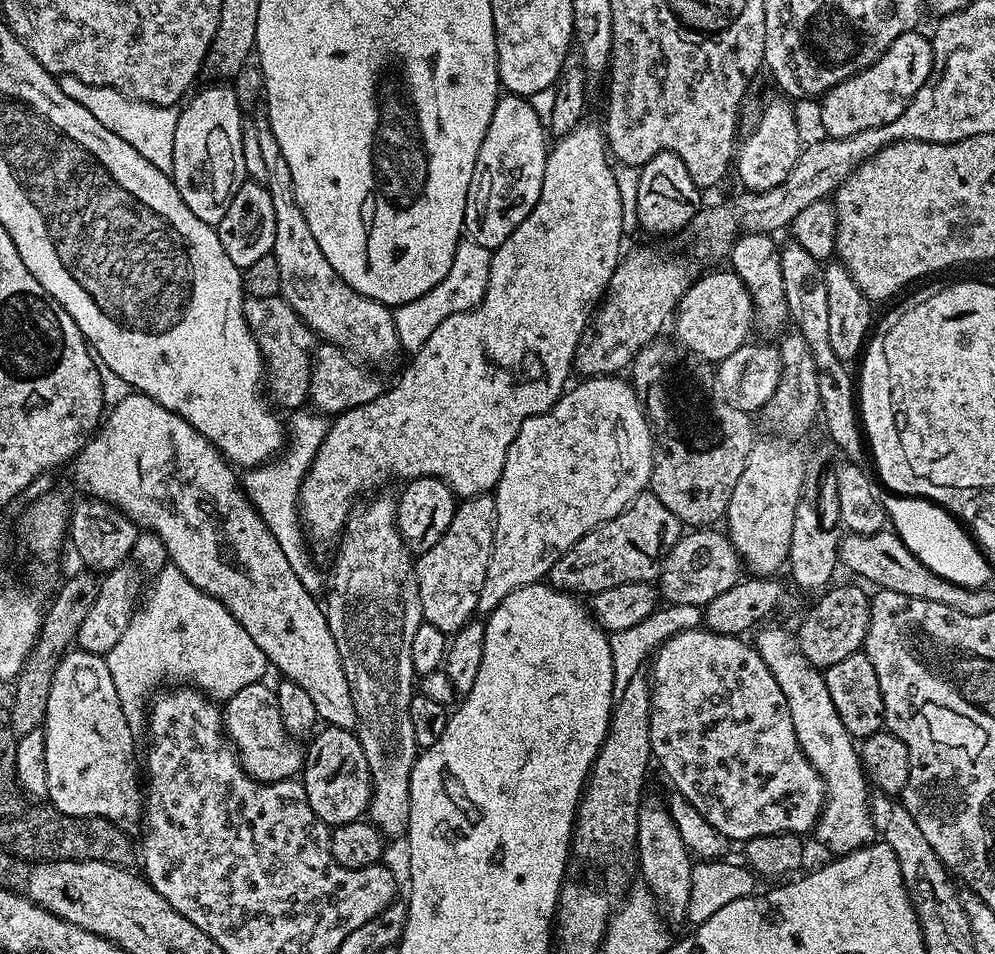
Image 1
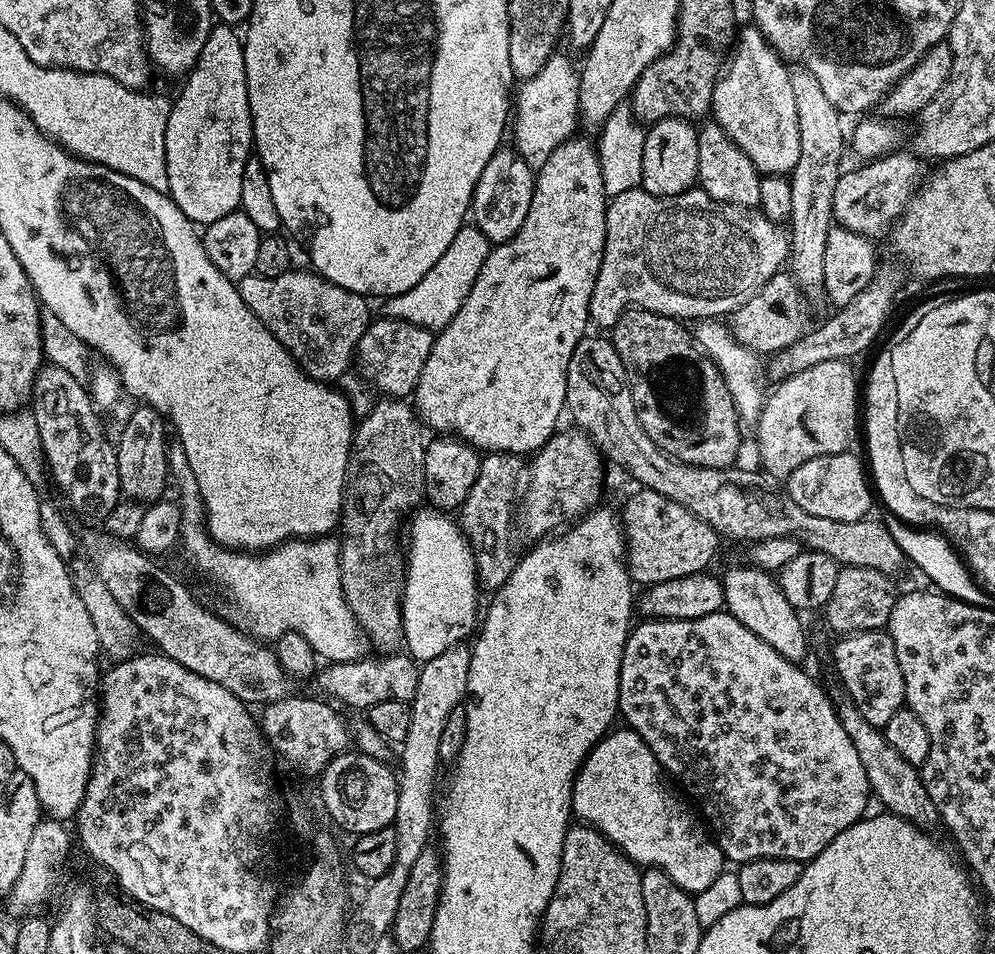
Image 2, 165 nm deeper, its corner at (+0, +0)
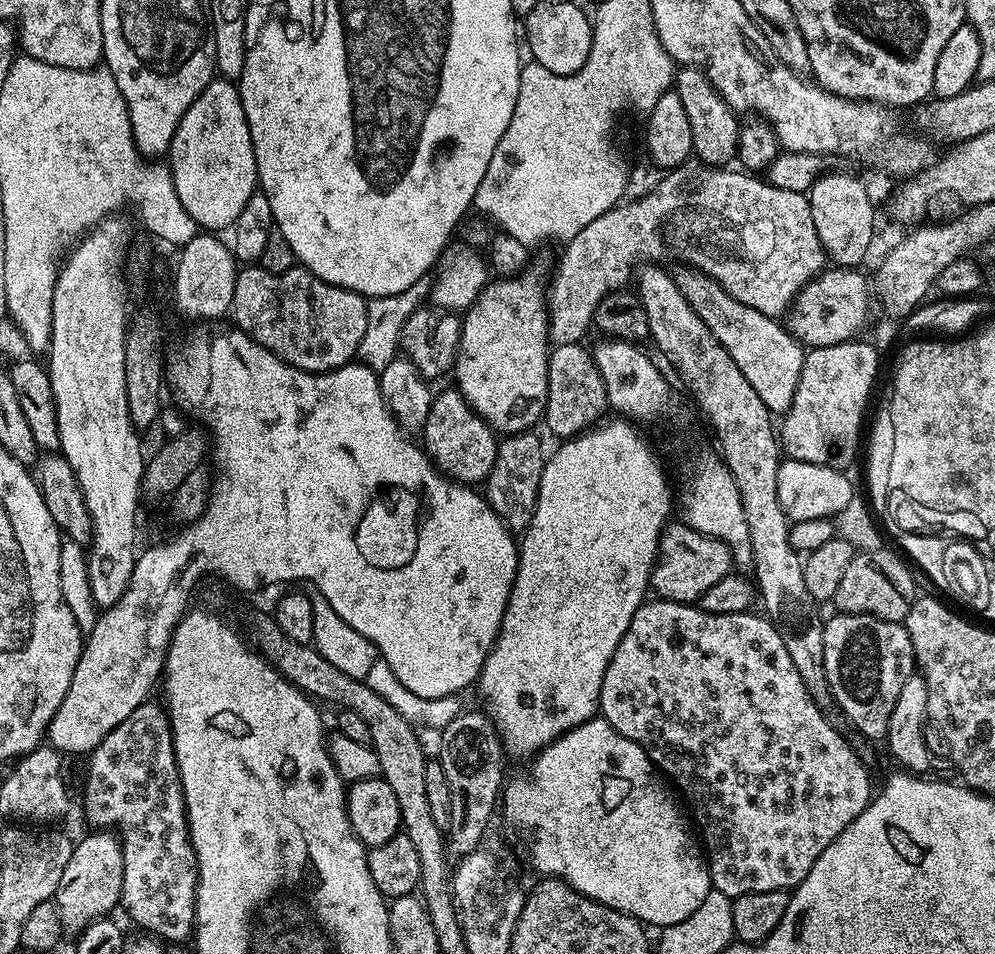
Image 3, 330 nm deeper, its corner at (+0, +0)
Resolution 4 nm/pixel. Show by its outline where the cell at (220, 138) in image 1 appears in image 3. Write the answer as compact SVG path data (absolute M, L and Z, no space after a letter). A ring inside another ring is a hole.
M214 78L206 89L191 103L171 139L168 151L168 166L172 181L183 209L194 218L197 227L208 232L222 232L235 225L237 216L246 202L257 191L257 160L254 158L253 140L250 138L249 123L245 108L241 104L239 87L229 80Z

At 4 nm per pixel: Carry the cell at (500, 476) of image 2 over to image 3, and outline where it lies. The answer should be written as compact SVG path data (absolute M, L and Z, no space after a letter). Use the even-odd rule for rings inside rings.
M529 430L505 435L497 443L496 461L482 488L489 506L506 521L509 529L512 530L527 528L528 523L532 521L534 506L538 500L538 486L542 482L546 451L544 452L536 434L535 431Z

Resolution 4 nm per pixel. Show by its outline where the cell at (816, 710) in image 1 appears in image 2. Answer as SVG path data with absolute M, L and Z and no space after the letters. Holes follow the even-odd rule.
M745 562L728 573L723 573L724 581L724 608L746 630L758 634L762 642L774 646L782 658L792 664L800 664L803 656L808 652L808 636L804 633L804 624L800 621L801 613L790 602L786 602L786 594L779 586L777 577L771 572L763 572L761 568Z

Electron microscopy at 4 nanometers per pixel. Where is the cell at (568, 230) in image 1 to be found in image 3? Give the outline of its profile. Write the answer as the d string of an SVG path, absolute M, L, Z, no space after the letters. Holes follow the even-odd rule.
M527 272L493 279L463 313L460 325L455 387L470 407L500 434L535 429L546 410L550 351L546 284Z

